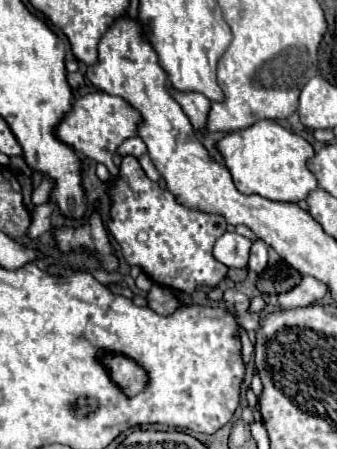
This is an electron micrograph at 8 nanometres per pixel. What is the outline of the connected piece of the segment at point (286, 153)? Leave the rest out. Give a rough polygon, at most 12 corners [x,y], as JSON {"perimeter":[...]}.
{"perimeter":[[275,122],[229,132],[237,190],[299,202],[319,188],[313,146]]}

